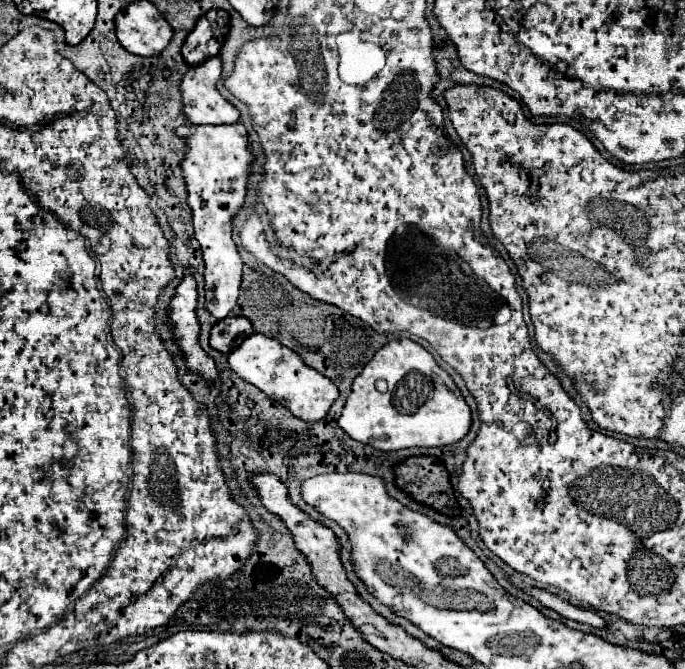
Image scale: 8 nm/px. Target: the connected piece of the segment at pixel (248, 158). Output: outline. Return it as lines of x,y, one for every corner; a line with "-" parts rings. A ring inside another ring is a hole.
243,124
229,126
181,126
177,134
187,140
187,154
183,160
183,174
189,192
189,206
193,210
195,238
201,244
205,260
205,308
213,318
223,320
237,304
243,260
231,238
231,224
235,214
245,206
247,186
255,156
247,140

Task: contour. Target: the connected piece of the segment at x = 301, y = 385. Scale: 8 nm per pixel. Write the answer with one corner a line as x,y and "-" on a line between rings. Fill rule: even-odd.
253,334
251,338
247,338
247,342
239,346
239,350
233,350
227,356
227,362
231,370
237,372
245,382
257,386
269,398
289,408
291,414
303,422
323,420
331,404
339,398
339,390
327,376
307,366
297,352
293,352
291,348
279,344
275,338
269,338
265,334

